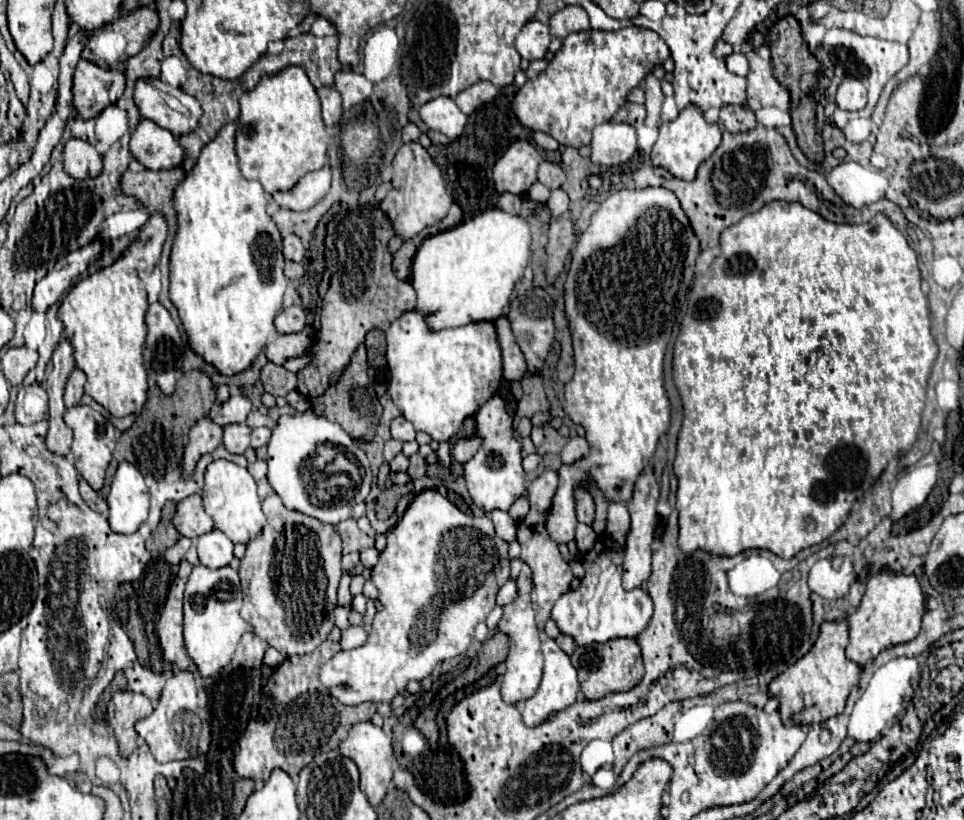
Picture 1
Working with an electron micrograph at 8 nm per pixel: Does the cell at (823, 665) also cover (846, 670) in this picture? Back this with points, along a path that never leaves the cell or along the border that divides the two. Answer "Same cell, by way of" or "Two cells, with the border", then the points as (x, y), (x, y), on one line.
Same cell, by way of (835, 663)

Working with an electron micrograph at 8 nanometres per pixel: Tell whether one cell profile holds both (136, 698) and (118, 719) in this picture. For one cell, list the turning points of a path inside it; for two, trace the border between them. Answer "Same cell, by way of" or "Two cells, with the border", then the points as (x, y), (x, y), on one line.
Same cell, by way of (130, 712)

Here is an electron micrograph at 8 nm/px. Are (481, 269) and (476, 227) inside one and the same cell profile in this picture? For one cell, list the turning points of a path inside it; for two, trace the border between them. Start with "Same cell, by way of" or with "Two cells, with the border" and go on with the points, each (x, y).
Same cell, by way of (479, 248)

